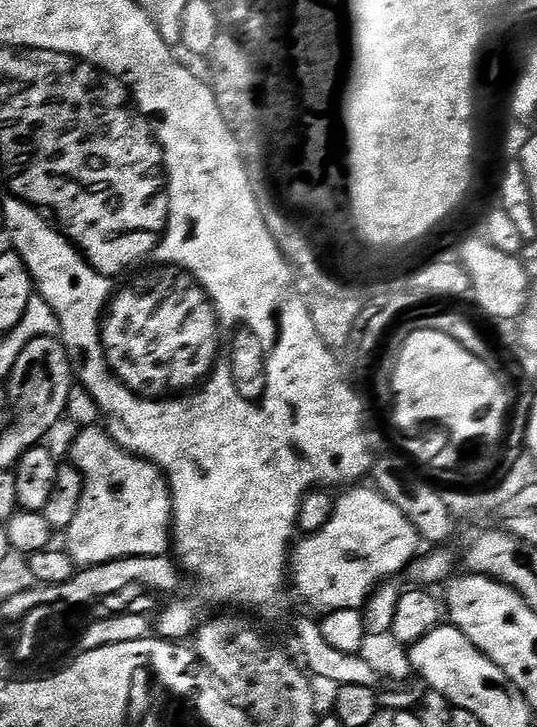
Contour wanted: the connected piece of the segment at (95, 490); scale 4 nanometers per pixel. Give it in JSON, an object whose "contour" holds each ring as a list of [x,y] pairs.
{"contour":[[[103,427],[81,428],[75,433],[71,463],[84,475],[82,502],[78,502],[78,514],[66,529],[66,551],[77,565],[105,564],[118,558],[131,556],[163,556],[172,542],[172,489],[168,478],[157,464],[143,460],[114,443]]]}

